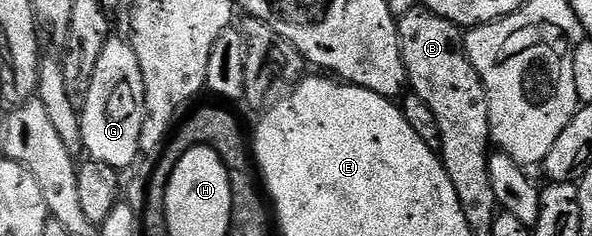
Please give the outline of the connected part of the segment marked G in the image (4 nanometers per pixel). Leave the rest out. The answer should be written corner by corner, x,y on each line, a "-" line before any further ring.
111,37
104,45
104,53
100,53
100,61
96,61
96,73
92,73
86,104
80,108
85,154
119,169
132,166
140,159
138,146
145,112
140,61
136,61
136,53
125,38

